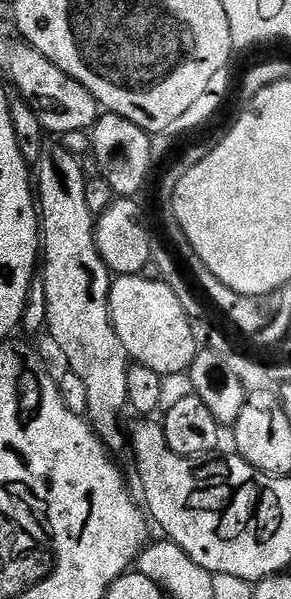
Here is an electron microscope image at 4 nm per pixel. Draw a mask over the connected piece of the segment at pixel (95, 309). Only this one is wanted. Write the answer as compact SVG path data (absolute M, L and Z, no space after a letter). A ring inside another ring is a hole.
M45 142L34 165L42 236L42 282L48 322L46 335L64 354L67 370L82 377L90 400L87 418L109 452L117 453L126 447L125 432L124 435L120 432L120 414L128 407L126 373L130 360L126 345L122 345L114 329L108 308L113 276L98 253L94 216L86 205L88 179L75 153L60 143L63 142Z

